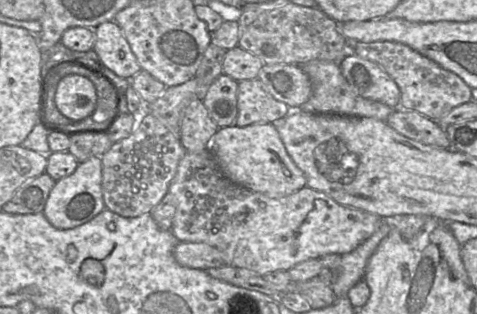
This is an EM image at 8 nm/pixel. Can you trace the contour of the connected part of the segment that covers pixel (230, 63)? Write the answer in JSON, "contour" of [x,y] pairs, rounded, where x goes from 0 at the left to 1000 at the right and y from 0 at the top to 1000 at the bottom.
{"contour":[[[501,146],[478,159],[468,191],[468,232],[505,261],[541,248],[553,201],[532,172]]]}

